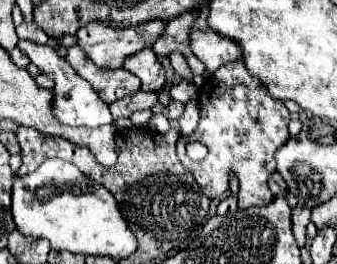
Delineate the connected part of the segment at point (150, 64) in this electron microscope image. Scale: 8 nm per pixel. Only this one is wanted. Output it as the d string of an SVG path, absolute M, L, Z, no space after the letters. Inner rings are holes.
M151 49L127 57L123 67L141 79L143 91L159 91L165 85L165 69Z

